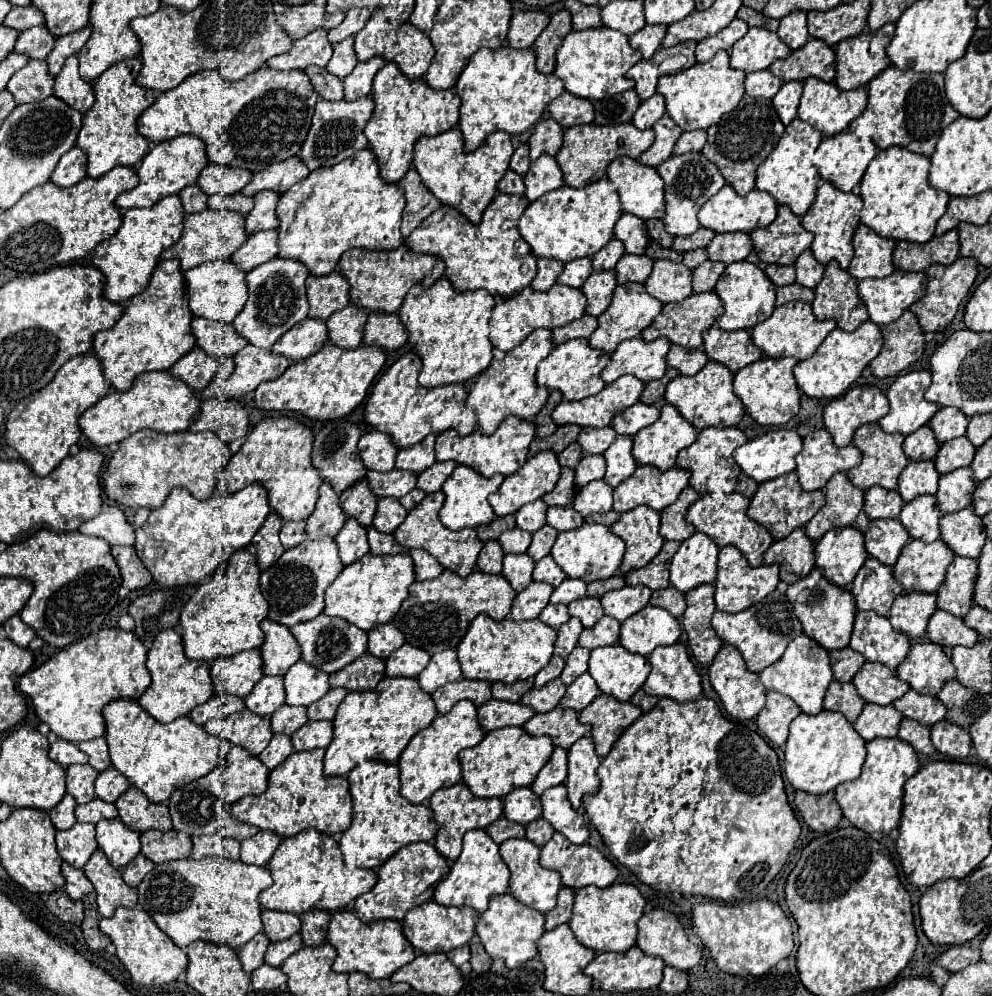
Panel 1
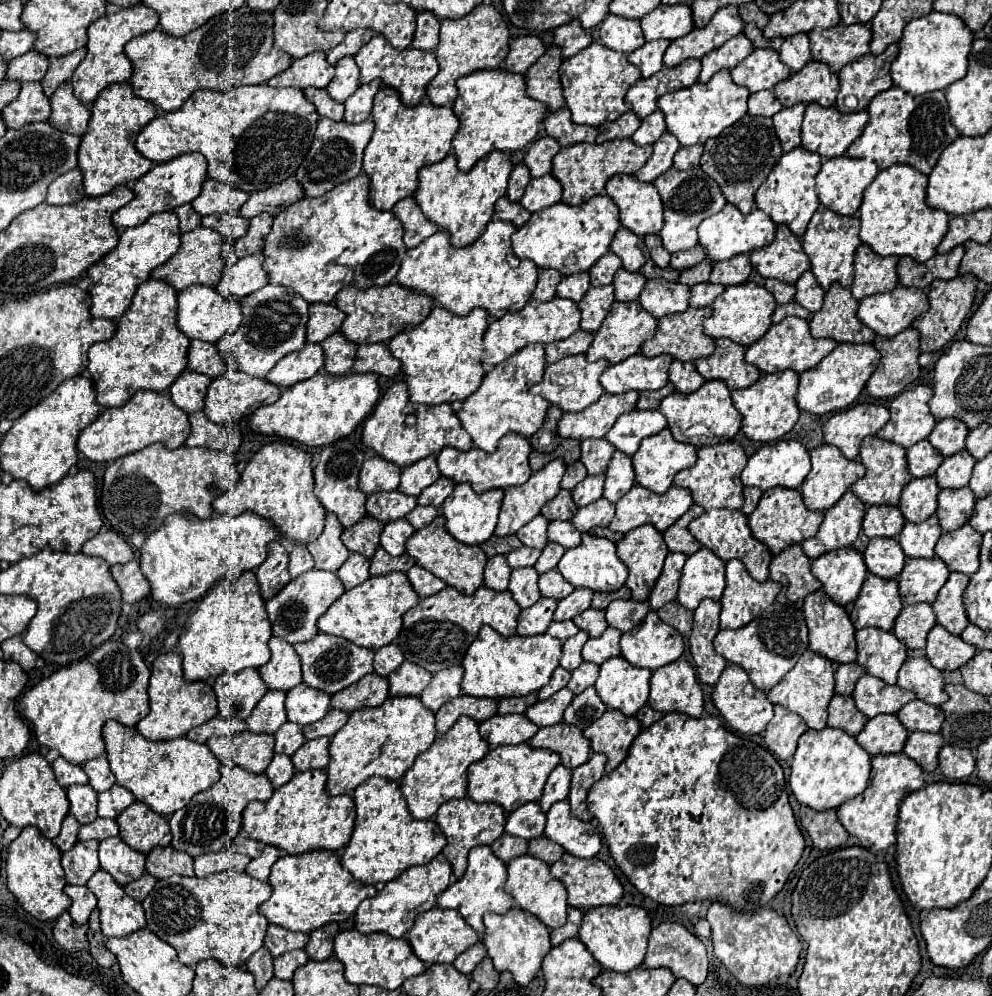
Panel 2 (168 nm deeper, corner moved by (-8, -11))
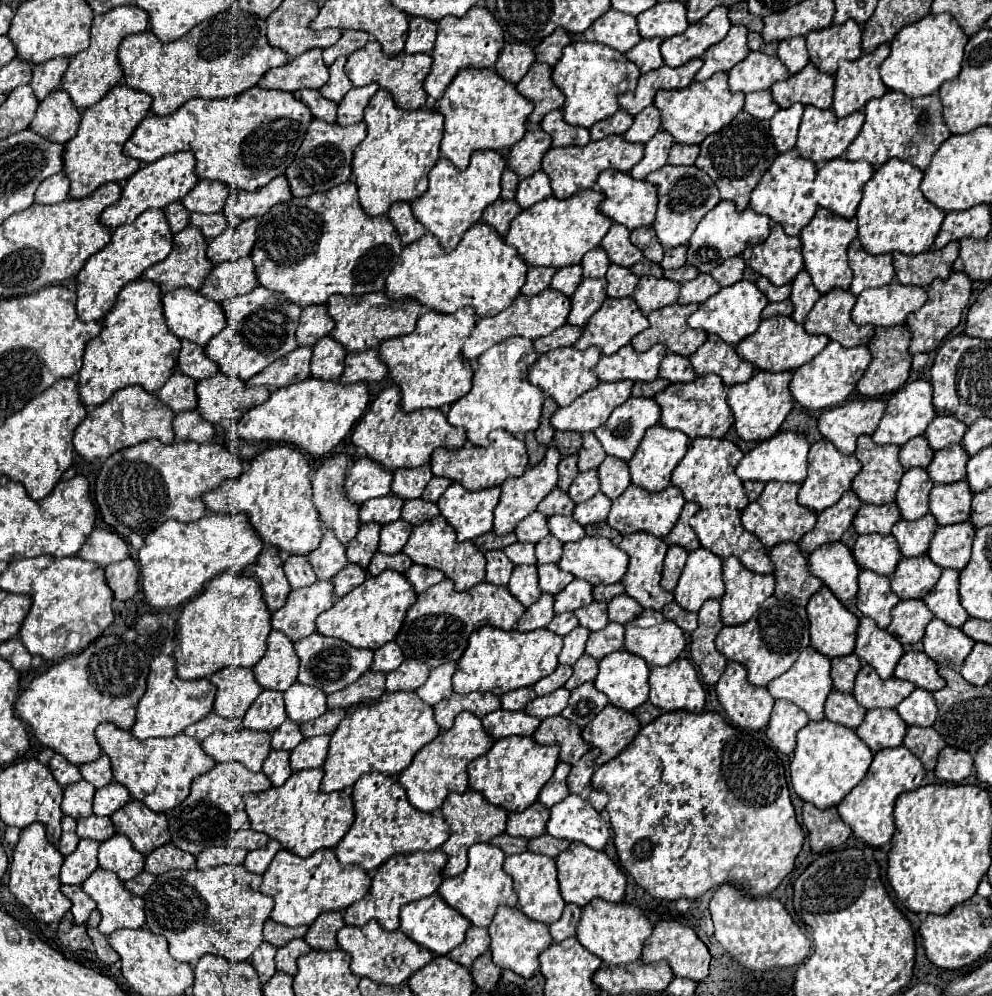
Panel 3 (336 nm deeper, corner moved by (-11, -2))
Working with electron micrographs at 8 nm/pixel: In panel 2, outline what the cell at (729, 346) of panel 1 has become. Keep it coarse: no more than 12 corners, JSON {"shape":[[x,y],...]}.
{"shape":[[727,338],[693,364],[705,380],[747,388],[761,372],[745,362],[747,348]]}

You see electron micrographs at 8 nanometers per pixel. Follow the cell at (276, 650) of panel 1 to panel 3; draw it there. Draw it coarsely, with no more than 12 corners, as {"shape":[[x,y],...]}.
{"shape":[[272,629],[252,671],[264,689],[286,691],[298,677],[292,641]]}

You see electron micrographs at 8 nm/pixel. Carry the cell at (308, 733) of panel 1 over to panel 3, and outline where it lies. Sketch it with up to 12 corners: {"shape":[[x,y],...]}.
{"shape":[[330,735],[304,739],[290,753],[292,771],[322,767]]}

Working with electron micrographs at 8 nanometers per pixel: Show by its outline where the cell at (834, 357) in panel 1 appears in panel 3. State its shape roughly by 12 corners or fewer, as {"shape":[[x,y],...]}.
{"shape":[[830,341],[794,371],[806,409],[840,405],[870,365],[870,349]]}

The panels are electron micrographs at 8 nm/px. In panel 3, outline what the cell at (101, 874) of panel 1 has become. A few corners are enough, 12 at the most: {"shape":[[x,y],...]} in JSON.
{"shape":[[98,867],[82,889],[102,913],[108,937],[144,925],[143,898]]}

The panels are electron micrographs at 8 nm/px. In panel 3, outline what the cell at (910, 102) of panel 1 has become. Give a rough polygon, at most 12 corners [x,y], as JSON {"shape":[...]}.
{"shape":[[900,91],[864,107],[850,161],[926,169],[950,137],[938,95]]}

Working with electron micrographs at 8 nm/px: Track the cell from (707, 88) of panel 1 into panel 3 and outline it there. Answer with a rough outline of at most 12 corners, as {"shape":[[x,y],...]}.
{"shape":[[728,73],[658,91],[662,129],[702,143],[736,117]]}

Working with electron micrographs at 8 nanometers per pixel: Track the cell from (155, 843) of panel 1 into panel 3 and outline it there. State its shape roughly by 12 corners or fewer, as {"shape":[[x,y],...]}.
{"shape":[[174,843],[154,849],[144,871],[162,875],[172,869],[196,869],[196,857]]}

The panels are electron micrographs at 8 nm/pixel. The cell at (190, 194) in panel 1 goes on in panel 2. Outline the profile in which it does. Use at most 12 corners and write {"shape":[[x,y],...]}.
{"shape":[[191,204],[179,206],[173,212],[181,220],[181,234],[195,230],[201,216]]}

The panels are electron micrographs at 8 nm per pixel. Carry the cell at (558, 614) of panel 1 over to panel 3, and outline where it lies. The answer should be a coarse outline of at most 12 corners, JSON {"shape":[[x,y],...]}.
{"shape":[[574,613],[554,615],[548,629],[568,635],[578,627]]}

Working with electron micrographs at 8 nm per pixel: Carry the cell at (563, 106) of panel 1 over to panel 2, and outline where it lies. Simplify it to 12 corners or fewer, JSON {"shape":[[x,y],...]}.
{"shape":[[567,108],[545,118],[561,148],[595,142],[597,128],[571,122]]}

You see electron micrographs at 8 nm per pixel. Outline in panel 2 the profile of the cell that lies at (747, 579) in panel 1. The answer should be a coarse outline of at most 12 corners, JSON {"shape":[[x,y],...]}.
{"shape":[[727,562],[721,628],[741,628],[775,602],[773,580]]}

